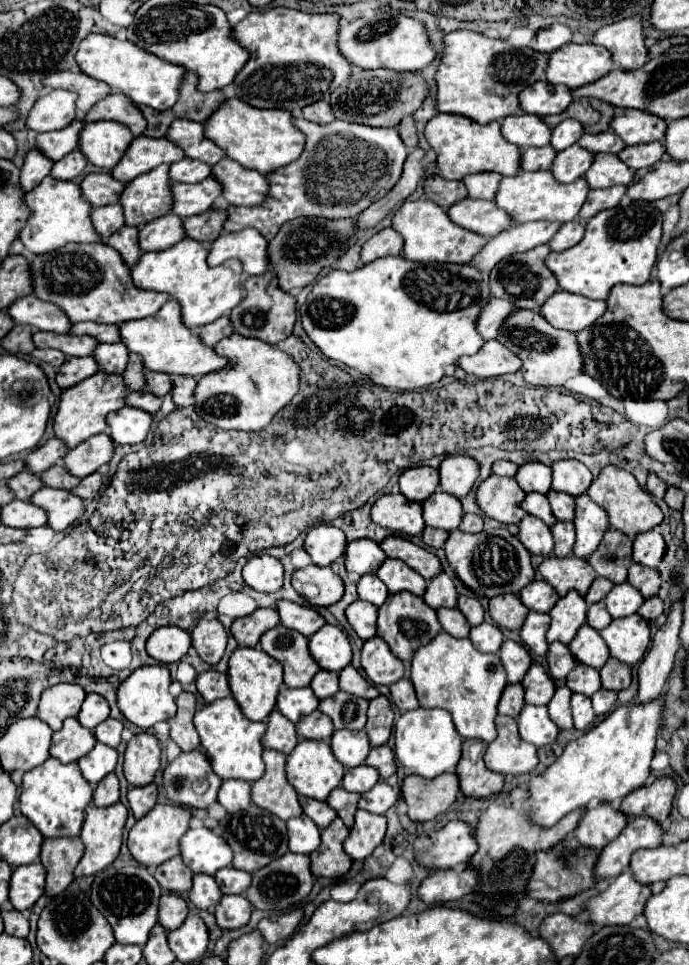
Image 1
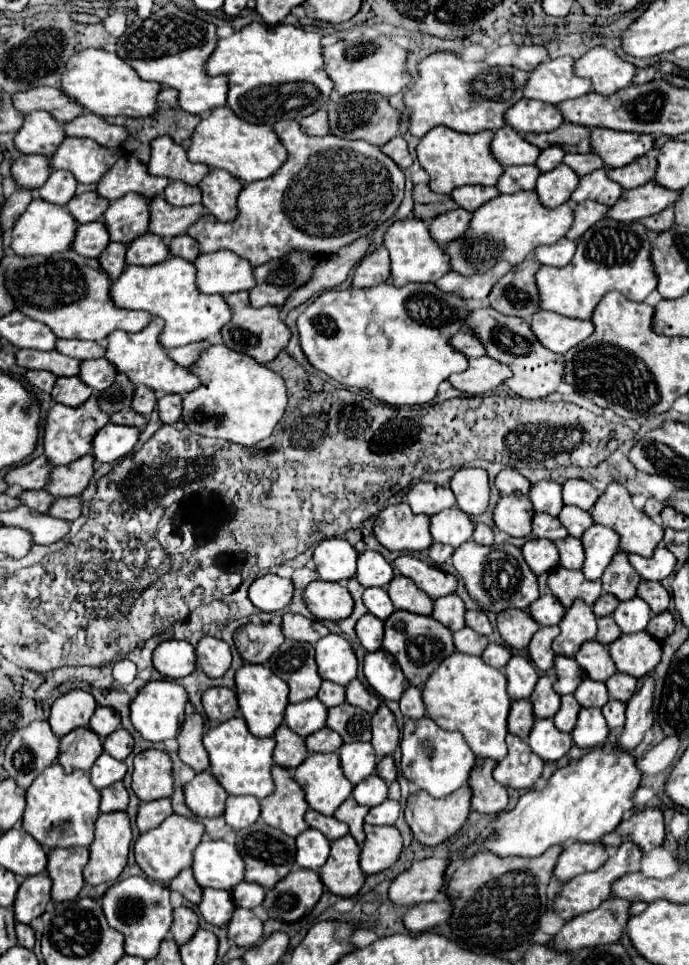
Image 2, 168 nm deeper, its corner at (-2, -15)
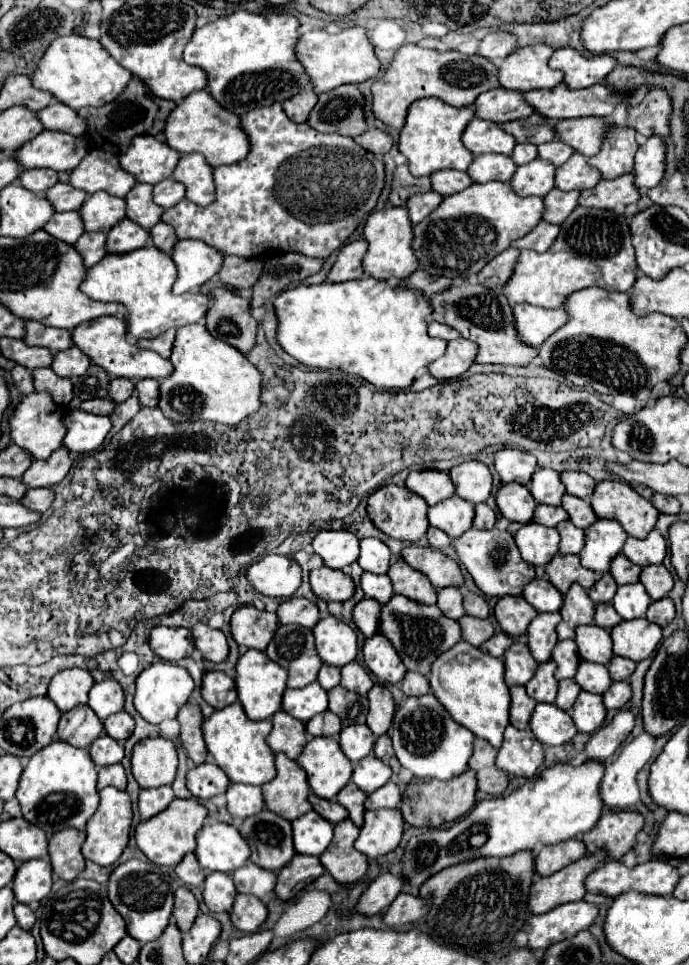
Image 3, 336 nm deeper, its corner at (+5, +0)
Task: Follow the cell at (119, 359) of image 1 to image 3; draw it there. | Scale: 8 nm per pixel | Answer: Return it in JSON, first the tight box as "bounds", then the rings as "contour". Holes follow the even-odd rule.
{"bounds":[50,347,90,377],"contour":[[[76,347],[54,353],[52,365],[50,365],[50,369],[60,377],[78,377],[88,367],[90,367],[90,359],[84,353],[80,353],[80,349],[76,349]]]}

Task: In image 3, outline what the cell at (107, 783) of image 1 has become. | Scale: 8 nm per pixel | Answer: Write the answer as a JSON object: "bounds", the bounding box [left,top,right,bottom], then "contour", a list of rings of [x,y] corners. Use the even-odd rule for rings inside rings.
{"bounds":[98,763,126,789],"contour":[[[120,763],[108,765],[98,771],[98,789],[104,789],[108,785],[112,785],[116,789],[126,789],[126,773]]]}

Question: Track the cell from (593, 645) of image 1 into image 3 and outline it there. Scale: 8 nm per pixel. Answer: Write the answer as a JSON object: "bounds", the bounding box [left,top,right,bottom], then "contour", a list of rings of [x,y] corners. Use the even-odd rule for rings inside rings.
{"bounds":[576,625,614,665],"contour":[[[580,625],[576,629],[576,645],[578,645],[580,657],[590,663],[608,665],[608,661],[614,657],[610,631],[598,625]],[[600,659],[608,659],[608,661],[600,661]]]}

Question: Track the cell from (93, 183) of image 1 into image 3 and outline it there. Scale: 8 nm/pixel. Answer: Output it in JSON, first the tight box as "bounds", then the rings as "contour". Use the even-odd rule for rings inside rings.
{"bounds":[46,183,86,213],"contour":[[[58,183],[58,185],[54,185],[54,187],[50,187],[46,191],[46,199],[50,201],[50,205],[54,207],[56,213],[62,213],[62,211],[78,211],[80,205],[86,199],[86,193],[80,191],[80,189],[70,187],[68,183]]]}

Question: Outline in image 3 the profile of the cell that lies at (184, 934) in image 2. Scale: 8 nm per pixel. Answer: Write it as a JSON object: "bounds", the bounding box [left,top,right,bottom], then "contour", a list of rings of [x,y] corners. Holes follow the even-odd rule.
{"bounds":[172,887,198,931],"contour":[[[178,887],[176,891],[176,901],[174,901],[174,911],[172,911],[176,925],[180,931],[188,931],[198,917],[198,899],[188,887]]]}

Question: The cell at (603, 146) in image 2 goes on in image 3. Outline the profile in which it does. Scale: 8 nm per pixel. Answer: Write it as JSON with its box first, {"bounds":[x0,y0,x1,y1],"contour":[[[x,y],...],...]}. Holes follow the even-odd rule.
{"bounds":[554,117,606,157],"contour":[[[580,117],[580,119],[564,119],[554,123],[554,133],[558,141],[564,141],[574,153],[584,157],[592,157],[600,151],[600,143],[606,133],[606,121],[600,117]]]}

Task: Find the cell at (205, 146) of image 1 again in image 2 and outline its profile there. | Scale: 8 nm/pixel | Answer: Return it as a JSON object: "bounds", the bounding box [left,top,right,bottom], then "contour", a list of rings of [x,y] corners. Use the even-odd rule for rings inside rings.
{"bounds":[149,136,211,186],"contour":[[[159,136],[151,142],[149,172],[155,176],[167,176],[169,180],[183,180],[191,186],[199,184],[211,170],[207,164],[195,164],[187,160],[187,148],[175,144],[169,136]]]}

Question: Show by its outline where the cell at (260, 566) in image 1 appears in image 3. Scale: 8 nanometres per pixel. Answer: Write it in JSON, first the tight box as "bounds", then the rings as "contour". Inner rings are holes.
{"bounds":[246,555,302,599],"contour":[[[266,555],[246,571],[246,577],[262,595],[288,599],[302,583],[302,569],[288,555]]]}

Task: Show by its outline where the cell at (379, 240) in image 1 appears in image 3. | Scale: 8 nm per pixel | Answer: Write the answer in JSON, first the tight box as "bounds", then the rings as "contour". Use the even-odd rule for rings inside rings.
{"bounds":[326,239,368,283],"contour":[[[364,239],[352,241],[342,247],[342,251],[336,257],[336,263],[332,265],[326,281],[330,283],[340,283],[340,281],[350,281],[350,279],[360,279],[364,277],[362,271],[362,257],[368,249],[368,243]]]}

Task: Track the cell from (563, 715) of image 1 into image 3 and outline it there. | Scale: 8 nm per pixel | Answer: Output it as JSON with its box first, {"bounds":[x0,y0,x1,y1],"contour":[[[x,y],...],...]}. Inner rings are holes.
{"bounds":[556,679,580,711],"contour":[[[564,679],[560,681],[560,689],[558,689],[558,697],[556,697],[556,705],[564,711],[570,711],[578,693],[580,693],[580,685],[574,683],[574,679]]]}

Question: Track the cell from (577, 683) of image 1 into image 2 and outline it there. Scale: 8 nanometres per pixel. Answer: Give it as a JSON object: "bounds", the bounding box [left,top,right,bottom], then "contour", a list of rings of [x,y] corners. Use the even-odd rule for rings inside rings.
{"bounds":[575,678,609,708],"contour":[[[583,678],[583,682],[575,690],[575,698],[585,708],[603,708],[609,700],[609,694],[603,682],[593,682],[591,678]]]}

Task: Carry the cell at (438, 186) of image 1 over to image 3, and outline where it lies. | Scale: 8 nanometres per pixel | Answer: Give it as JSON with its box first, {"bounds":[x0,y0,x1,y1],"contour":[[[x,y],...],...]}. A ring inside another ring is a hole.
{"bounds":[388,165,430,205],"contour":[[[400,165],[392,173],[392,191],[388,201],[392,205],[406,205],[406,199],[414,193],[426,193],[430,191],[430,179],[428,177],[412,177],[406,165]]]}

